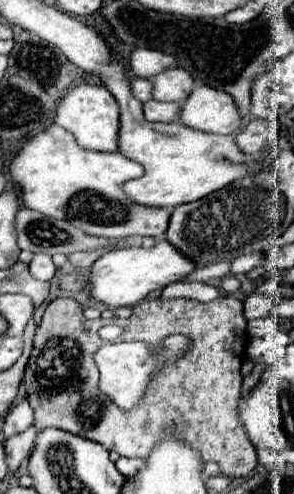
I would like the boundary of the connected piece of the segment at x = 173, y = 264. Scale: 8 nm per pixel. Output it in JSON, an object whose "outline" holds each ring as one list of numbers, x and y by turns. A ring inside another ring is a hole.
{"outline":[[166,239,154,245,152,249,146,247,122,247,112,249,96,259,90,273,90,295,94,301,104,303,108,307,134,307,142,299,146,299,152,291,164,289,170,283,184,279,188,273,194,271,194,265,186,261]]}

